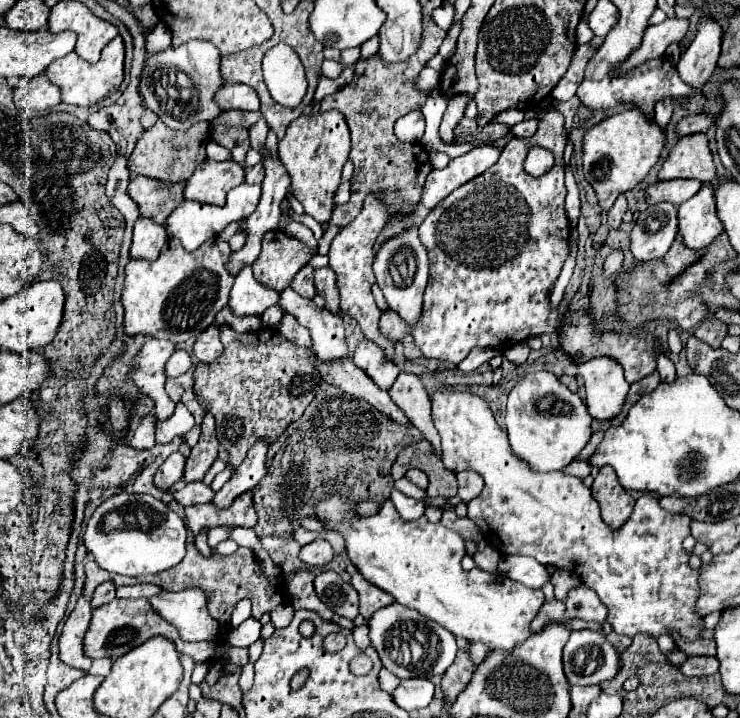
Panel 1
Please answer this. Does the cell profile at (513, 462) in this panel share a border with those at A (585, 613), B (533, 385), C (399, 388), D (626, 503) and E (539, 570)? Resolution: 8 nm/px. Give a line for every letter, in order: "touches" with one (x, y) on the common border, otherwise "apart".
A: touches (598, 597)
B: touches (524, 460)
C: touches (435, 425)
D: touches (601, 515)
E: touches (524, 556)

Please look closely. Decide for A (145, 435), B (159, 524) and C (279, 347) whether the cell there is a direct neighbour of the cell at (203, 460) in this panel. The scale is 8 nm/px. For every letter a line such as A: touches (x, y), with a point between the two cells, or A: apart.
A: apart
B: apart
C: touches (214, 426)

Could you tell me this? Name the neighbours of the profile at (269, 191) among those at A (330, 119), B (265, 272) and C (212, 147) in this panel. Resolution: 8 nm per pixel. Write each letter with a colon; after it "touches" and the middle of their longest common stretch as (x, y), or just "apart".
A: touches (286, 171)
B: touches (260, 243)
C: apart

